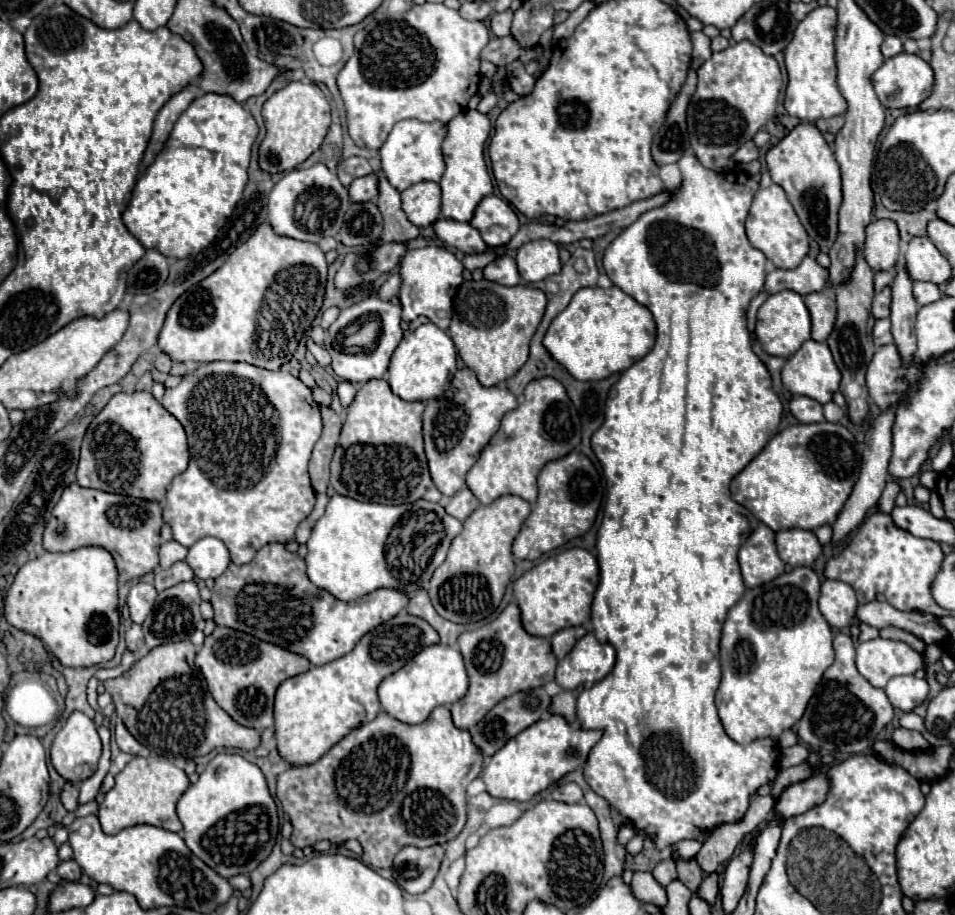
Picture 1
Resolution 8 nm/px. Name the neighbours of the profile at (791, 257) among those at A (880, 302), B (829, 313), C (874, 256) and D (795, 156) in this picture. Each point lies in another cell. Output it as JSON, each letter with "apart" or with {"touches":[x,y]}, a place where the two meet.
{"A":"apart","B":"apart","C":"apart","D":{"touches":[794,210]}}

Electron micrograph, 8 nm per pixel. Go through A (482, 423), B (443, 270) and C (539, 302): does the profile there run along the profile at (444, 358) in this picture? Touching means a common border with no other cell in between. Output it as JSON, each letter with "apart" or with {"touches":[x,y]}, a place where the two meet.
{"A":{"touches":[447,389]},"B":{"touches":[436,325]},"C":{"touches":[454,345]}}

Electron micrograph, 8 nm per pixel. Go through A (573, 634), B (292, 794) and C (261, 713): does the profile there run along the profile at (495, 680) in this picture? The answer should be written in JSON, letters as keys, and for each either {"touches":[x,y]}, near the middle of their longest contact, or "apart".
{"A":{"touches":[552,651]},"B":{"touches":[454,724]},"C":"apart"}

